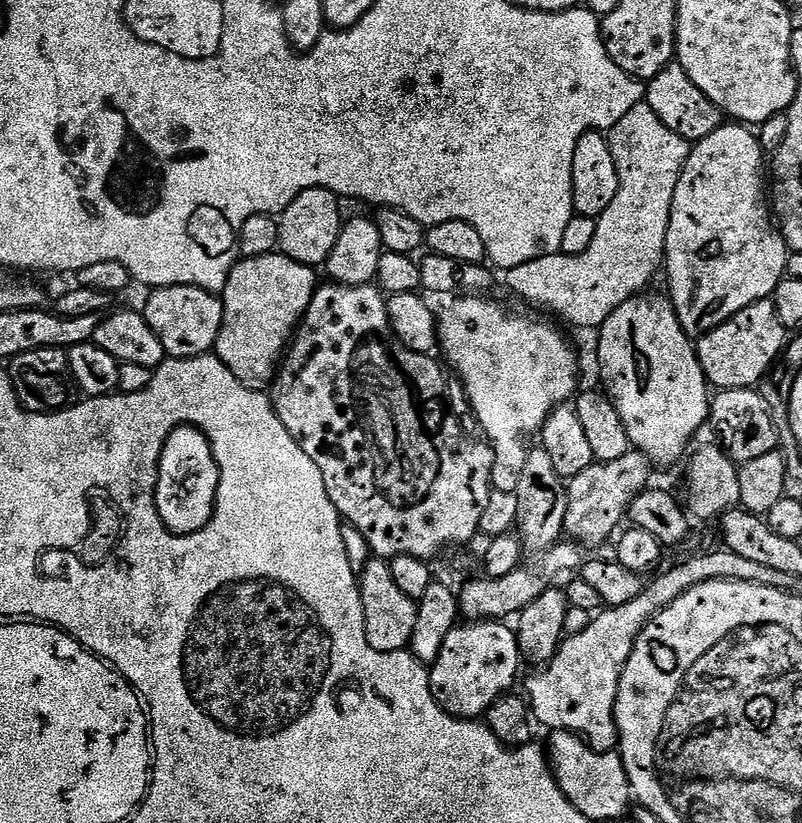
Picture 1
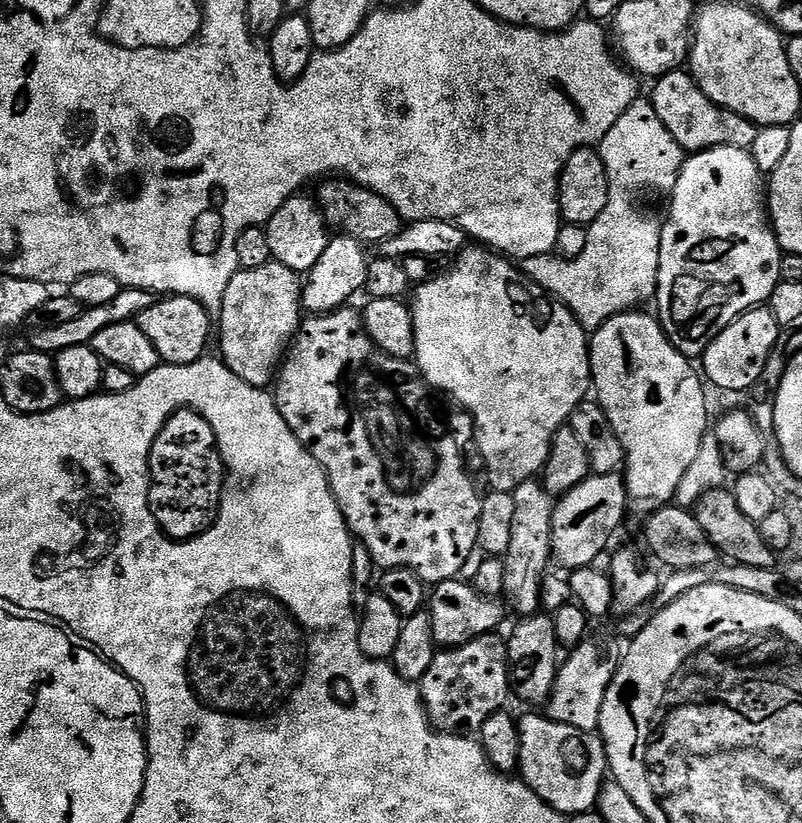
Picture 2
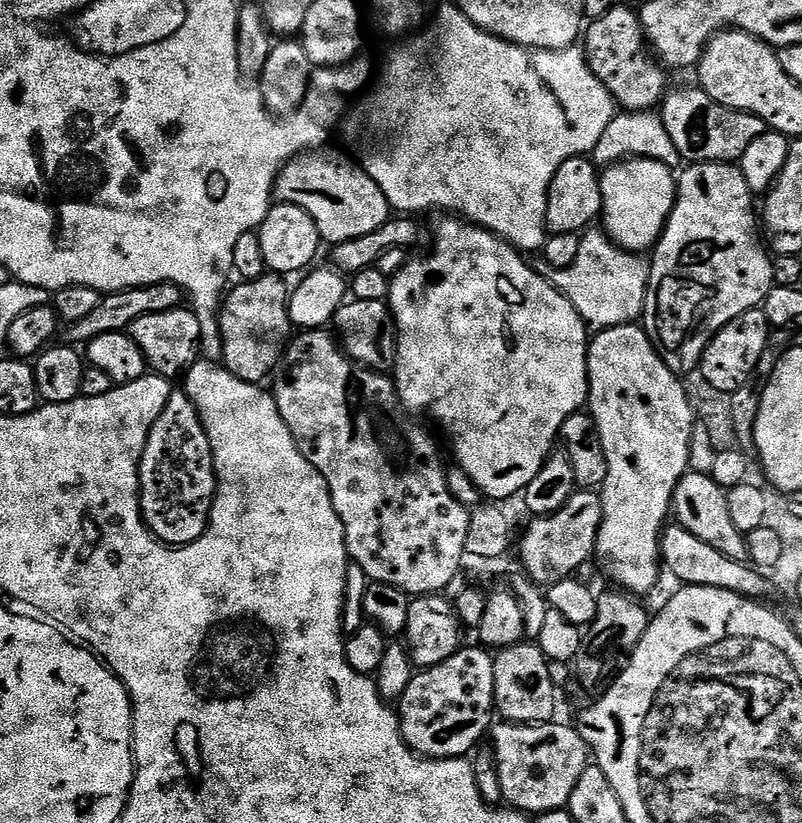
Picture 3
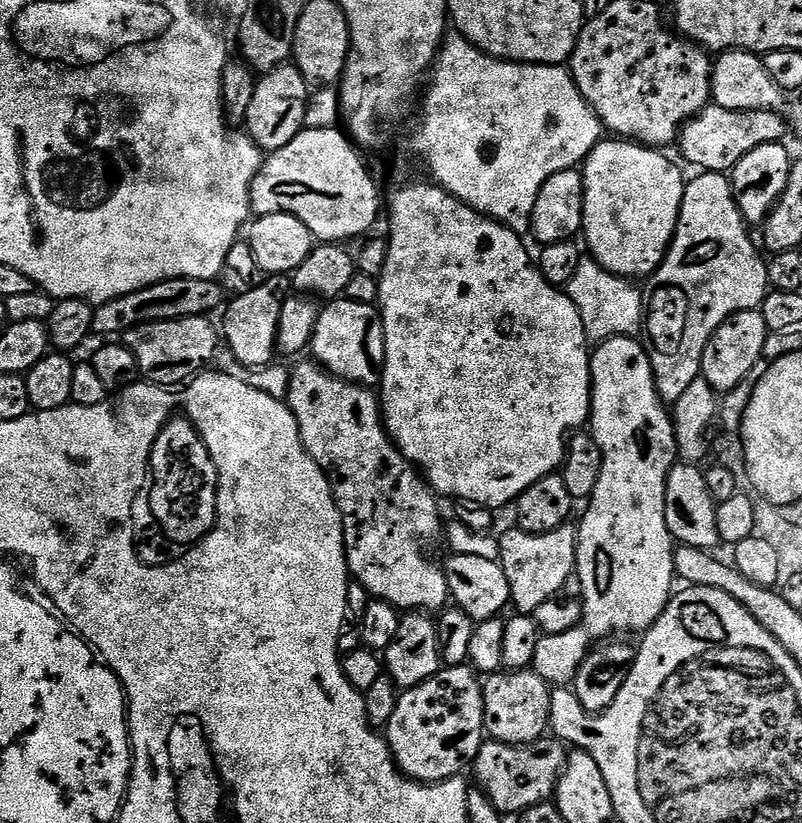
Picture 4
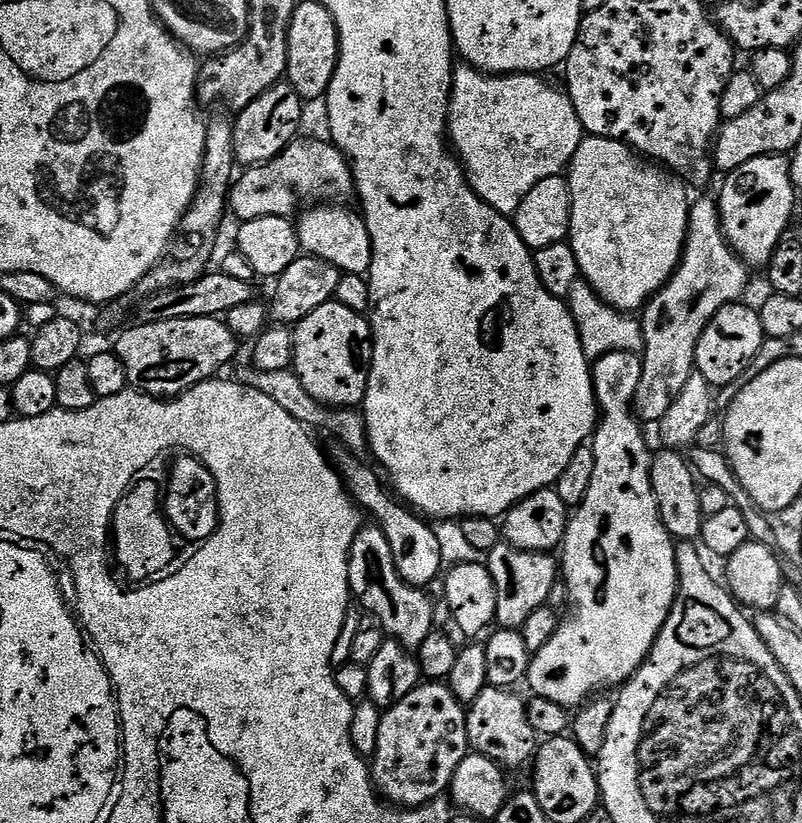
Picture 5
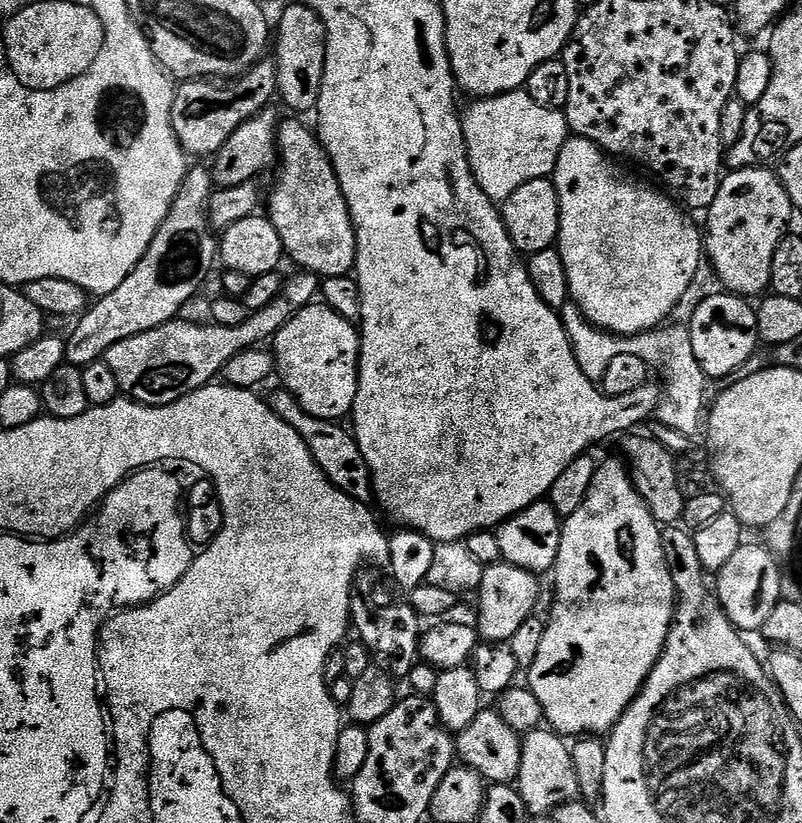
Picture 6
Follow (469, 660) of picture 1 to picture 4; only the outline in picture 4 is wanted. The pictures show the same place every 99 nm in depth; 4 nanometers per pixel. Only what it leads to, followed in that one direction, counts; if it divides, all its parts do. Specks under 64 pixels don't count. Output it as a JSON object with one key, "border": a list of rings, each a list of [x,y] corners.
{"border":[[[459,664],[453,668],[441,667],[438,674],[418,686],[399,693],[394,714],[386,729],[388,749],[396,767],[411,780],[422,784],[438,784],[441,780],[453,780],[461,775],[464,767],[475,765],[478,750],[486,742],[484,730],[484,685],[475,668]]]}

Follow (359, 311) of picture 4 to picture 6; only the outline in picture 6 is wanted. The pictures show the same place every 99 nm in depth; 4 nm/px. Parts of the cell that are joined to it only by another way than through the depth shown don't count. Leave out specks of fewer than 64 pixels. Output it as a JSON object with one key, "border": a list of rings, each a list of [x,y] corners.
{"border":[[[322,302],[296,312],[274,338],[278,380],[314,418],[343,421],[351,413],[360,381],[360,334],[357,325],[346,322]]]}

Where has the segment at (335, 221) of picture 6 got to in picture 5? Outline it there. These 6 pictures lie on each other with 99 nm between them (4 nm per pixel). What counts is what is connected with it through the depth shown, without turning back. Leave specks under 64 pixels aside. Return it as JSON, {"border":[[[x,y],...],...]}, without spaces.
{"border":[[[312,206],[299,213],[295,221],[296,233],[300,239],[300,247],[309,256],[322,258],[322,262],[330,262],[341,274],[367,277],[372,261],[372,243],[366,230],[366,222],[359,211],[344,208],[348,206]]]}

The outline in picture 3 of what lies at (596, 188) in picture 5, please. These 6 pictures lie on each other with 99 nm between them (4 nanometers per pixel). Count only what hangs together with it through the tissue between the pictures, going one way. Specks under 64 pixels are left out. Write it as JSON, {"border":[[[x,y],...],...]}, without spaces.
{"border":[[[643,158],[621,160],[603,169],[600,177],[604,195],[602,228],[618,247],[637,254],[647,253],[647,248],[648,251],[655,249],[676,205],[678,180],[672,172],[667,164]]]}

